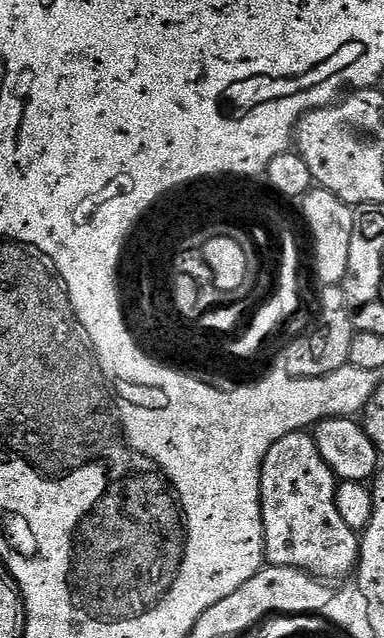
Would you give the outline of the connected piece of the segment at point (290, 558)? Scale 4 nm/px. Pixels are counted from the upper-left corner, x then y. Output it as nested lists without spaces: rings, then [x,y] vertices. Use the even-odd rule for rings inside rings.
[[[308,431],[287,434],[287,438],[279,438],[279,442],[275,442],[271,446],[271,450],[267,450],[265,461],[261,464],[259,483],[261,486],[261,532],[263,533],[263,537],[265,536],[265,556],[269,559],[266,561],[272,567],[298,568],[326,582],[334,582],[333,580],[341,580],[344,576],[352,577],[354,575],[355,569],[361,559],[361,542],[358,533],[353,532],[351,526],[347,526],[347,522],[343,522],[343,518],[339,518],[339,510],[335,506],[338,481],[327,466],[327,462],[323,462],[323,458],[315,446],[313,437]]]

